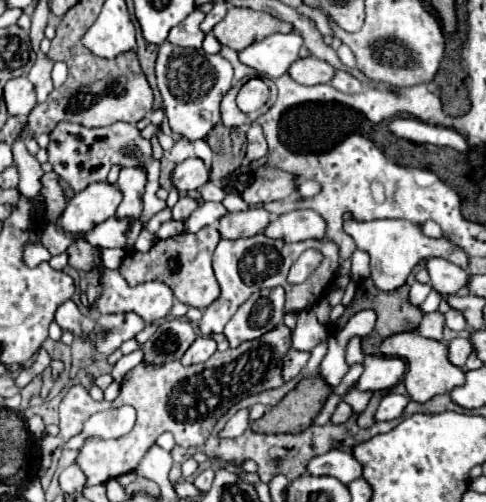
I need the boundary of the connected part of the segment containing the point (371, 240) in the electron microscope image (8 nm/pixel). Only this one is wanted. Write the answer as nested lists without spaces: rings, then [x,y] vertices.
[[[344,213],[344,231],[354,239],[358,249],[368,251],[370,255],[370,269],[374,273],[374,285],[380,291],[394,291],[402,287],[410,275],[410,271],[424,259],[430,257],[442,257],[448,259],[462,269],[468,269],[470,257],[466,255],[464,249],[456,247],[450,237],[426,237],[422,229],[410,221],[402,219],[374,219],[374,221],[358,221],[350,213]]]

